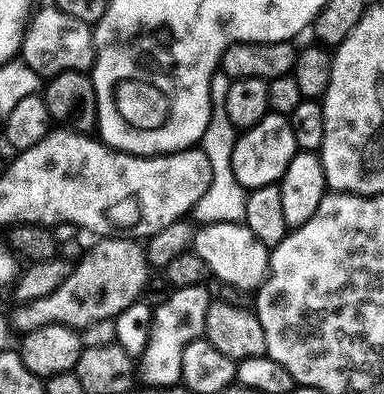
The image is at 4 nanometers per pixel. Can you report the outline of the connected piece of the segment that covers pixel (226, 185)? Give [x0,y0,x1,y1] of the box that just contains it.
[191,70,248,225]

